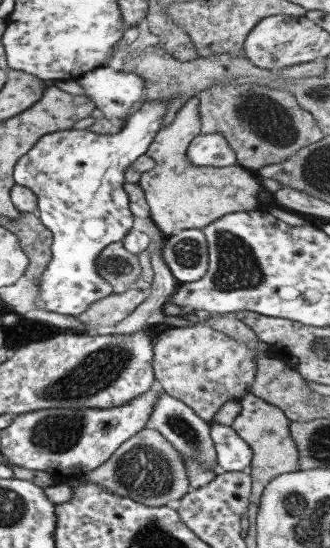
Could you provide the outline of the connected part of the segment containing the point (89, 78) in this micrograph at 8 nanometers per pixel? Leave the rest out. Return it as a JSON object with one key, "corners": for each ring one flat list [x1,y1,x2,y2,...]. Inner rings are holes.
{"corners":[[108,65,92,68,74,81,106,119,121,121,122,125,132,103,143,97,144,81,141,77,130,71,112,69]]}

